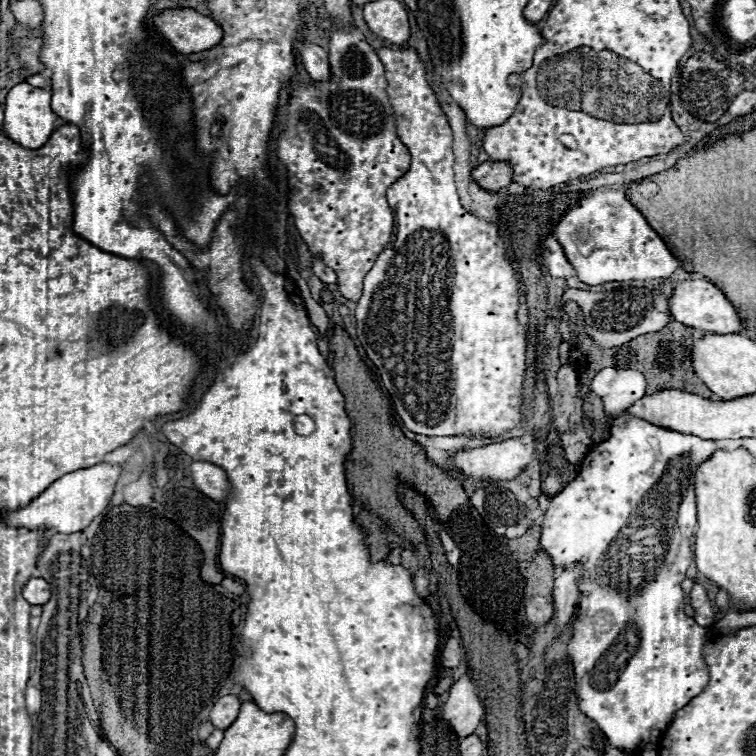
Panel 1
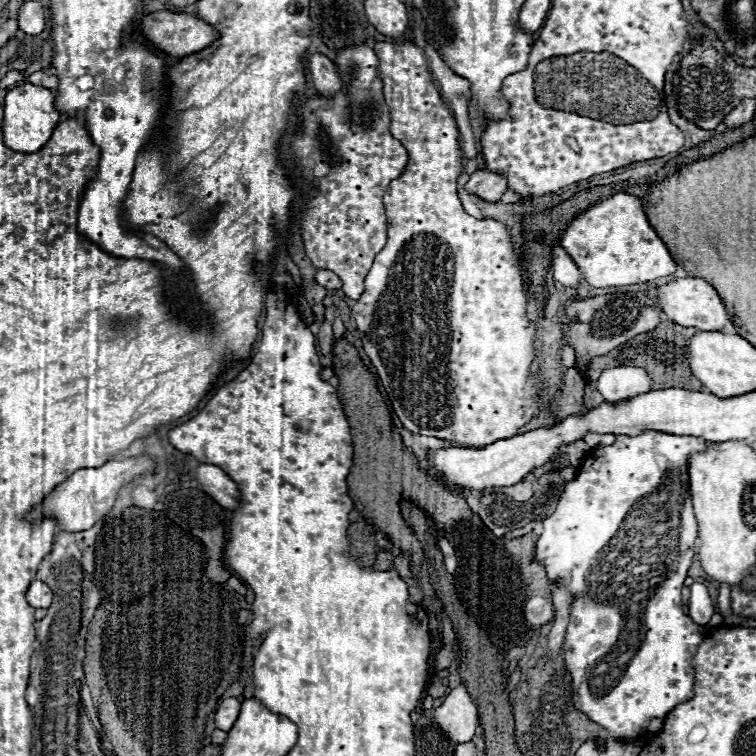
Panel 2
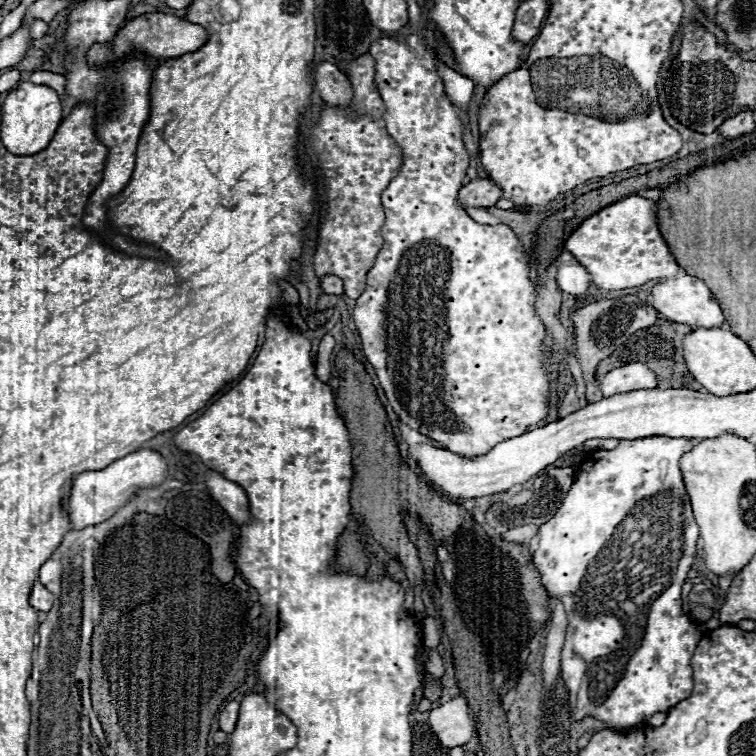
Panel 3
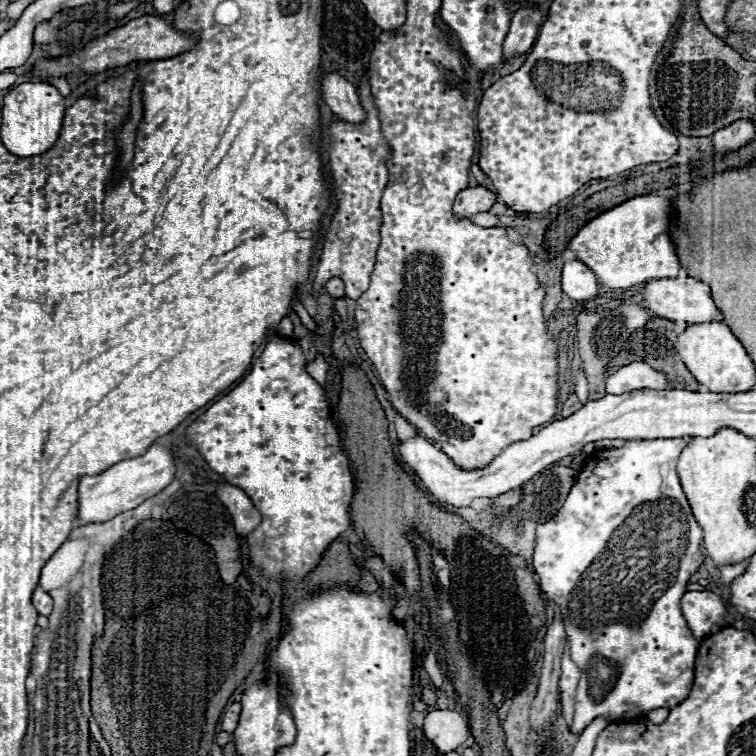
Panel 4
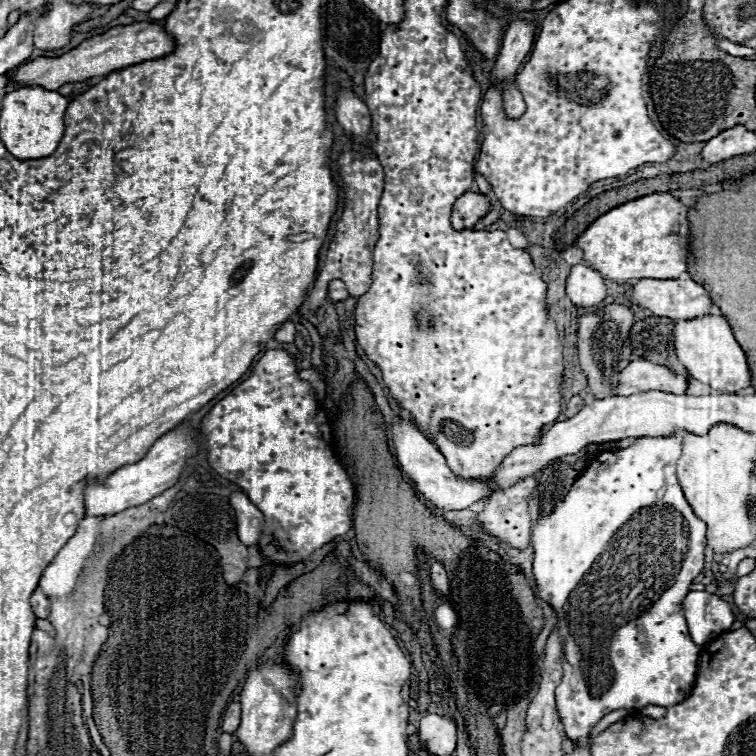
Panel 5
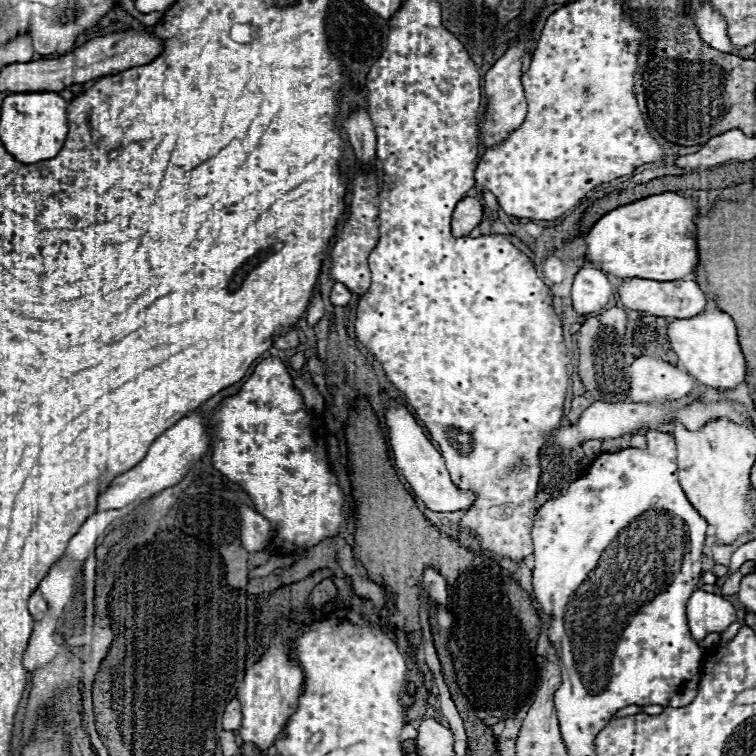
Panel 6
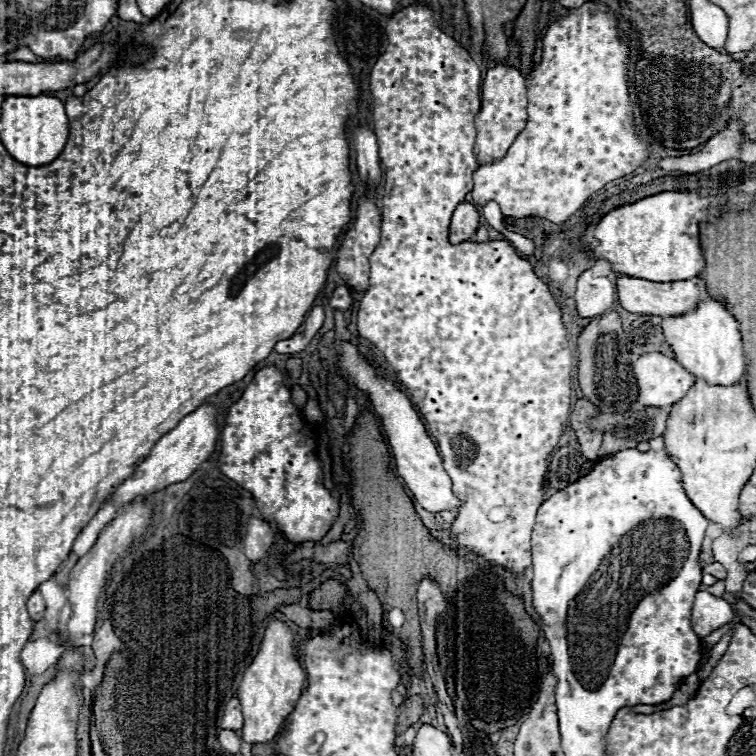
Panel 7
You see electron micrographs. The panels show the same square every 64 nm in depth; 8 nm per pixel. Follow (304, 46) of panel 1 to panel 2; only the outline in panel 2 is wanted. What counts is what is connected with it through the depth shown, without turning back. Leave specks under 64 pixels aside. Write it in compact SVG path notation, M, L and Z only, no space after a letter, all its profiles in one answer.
M310 54L308 62L310 62L314 86L322 96L330 98L344 88L344 82L342 82L342 78L330 58L326 58L322 54Z

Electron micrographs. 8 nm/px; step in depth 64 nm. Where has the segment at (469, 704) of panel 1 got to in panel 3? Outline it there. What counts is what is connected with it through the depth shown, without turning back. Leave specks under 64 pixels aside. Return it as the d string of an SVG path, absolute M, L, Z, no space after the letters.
M462 696L430 710L428 726L444 748L464 746L474 736L474 718Z

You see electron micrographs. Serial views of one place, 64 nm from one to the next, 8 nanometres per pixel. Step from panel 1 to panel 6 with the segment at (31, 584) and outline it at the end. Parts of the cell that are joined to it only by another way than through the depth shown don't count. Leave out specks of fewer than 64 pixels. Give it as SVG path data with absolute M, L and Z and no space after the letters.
M38 590L30 596L30 600L28 600L28 608L30 608L30 614L32 614L34 620L42 620L42 616L44 616L48 604L46 604L46 600L42 598L42 594L40 594Z

